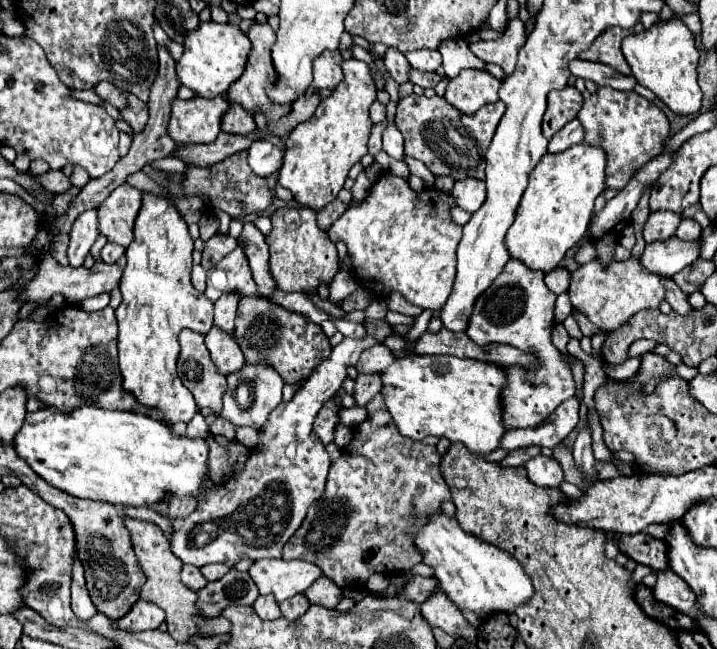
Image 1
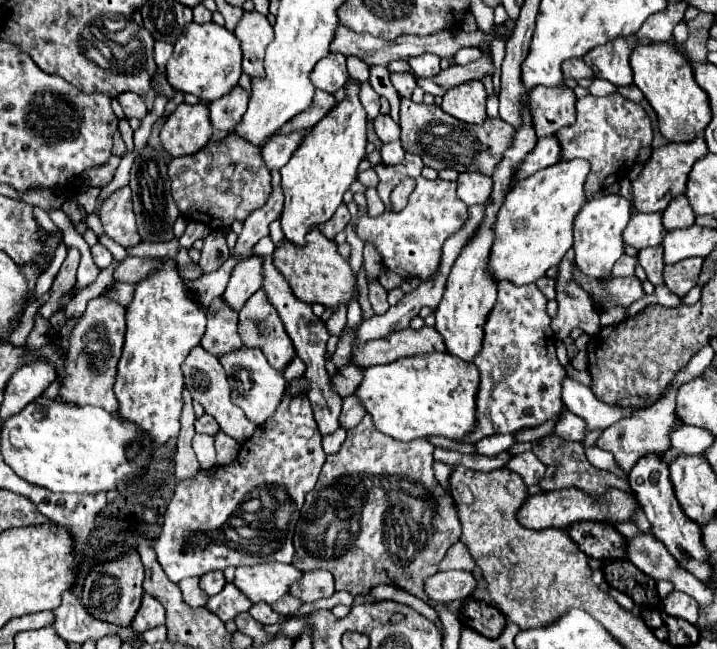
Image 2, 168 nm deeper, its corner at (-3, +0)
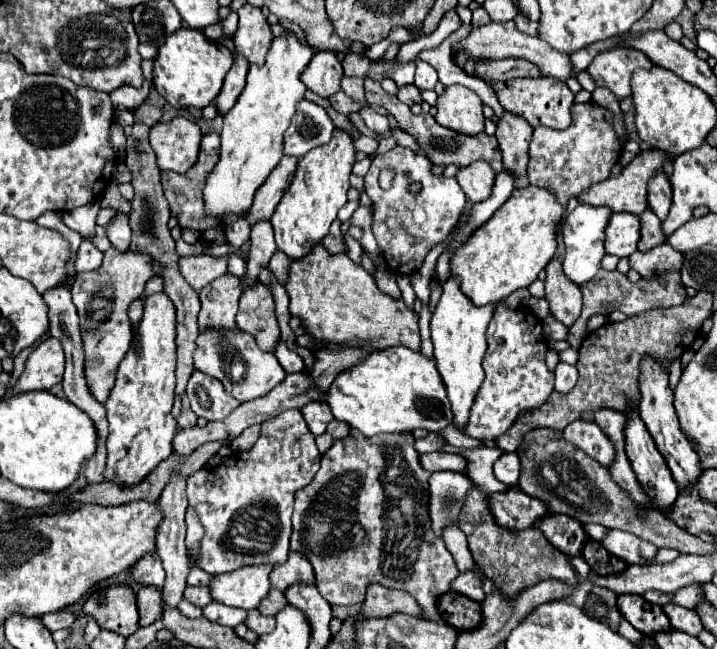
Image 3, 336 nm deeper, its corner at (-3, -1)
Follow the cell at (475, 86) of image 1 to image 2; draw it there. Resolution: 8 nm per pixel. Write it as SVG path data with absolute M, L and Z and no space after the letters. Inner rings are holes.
M470 80L462 86L450 88L450 92L444 94L442 108L458 120L468 124L482 124L486 118L486 98L488 94L484 84L480 80Z

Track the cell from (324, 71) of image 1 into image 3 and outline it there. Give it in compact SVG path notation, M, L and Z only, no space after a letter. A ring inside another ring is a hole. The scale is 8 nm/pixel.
M318 51L302 71L302 83L320 97L330 97L340 91L340 79L344 71L340 59L332 51Z

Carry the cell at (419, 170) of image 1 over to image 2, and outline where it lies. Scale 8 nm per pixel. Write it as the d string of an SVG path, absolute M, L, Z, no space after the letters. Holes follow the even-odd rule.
M400 140L382 146L382 162L384 162L384 164L400 164L400 162L404 160L404 154L406 154L406 152L404 152Z

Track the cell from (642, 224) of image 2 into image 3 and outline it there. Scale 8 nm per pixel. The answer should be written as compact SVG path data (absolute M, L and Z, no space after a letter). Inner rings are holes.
M612 213L606 225L604 249L608 255L628 257L638 245L638 215L632 213Z

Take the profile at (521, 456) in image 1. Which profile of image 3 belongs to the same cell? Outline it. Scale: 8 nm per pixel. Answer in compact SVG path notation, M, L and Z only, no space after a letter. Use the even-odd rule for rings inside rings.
M424 453L420 455L420 465L434 473L434 471L454 471L454 469L466 469L466 459L460 455L448 455L448 453Z

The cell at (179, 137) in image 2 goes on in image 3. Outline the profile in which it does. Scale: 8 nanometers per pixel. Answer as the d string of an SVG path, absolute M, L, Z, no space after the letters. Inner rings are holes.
M176 117L168 123L152 125L148 139L162 171L186 173L198 159L202 131L186 117Z

